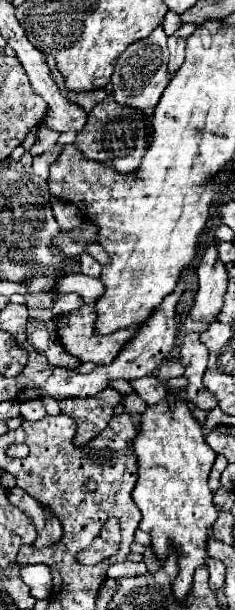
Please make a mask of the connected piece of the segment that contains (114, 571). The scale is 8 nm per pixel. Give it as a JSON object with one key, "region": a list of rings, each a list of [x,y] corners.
{"region":[[[121,561],[121,563],[115,563],[109,567],[107,575],[113,577],[113,579],[119,579],[119,577],[131,577],[131,575],[143,575],[147,571],[145,563],[133,563],[133,561]]]}

